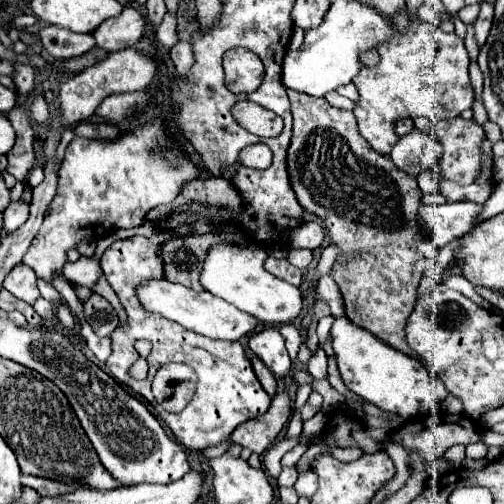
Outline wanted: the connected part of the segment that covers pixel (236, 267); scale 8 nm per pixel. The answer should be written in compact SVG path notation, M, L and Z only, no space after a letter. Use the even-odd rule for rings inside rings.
M234 243L214 245L208 251L204 269L202 269L202 285L206 291L226 299L228 303L236 305L238 309L254 315L262 323L268 325L286 325L292 323L302 311L302 293L298 287L274 277L272 273L264 271L262 263L266 259L266 249L260 245L248 245L246 249L238 249Z

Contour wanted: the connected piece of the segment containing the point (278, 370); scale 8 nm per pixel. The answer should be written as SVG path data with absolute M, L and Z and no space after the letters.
M268 327L262 333L252 335L250 349L264 361L264 365L276 377L284 377L292 367L292 361L284 347L284 337L280 335L280 331L276 327Z

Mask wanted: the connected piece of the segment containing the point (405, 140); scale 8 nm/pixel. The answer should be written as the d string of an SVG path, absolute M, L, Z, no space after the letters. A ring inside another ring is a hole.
M414 129L412 133L400 137L400 141L392 147L388 157L392 159L392 163L396 163L400 171L412 177L418 177L432 163L436 163L440 155L442 155L440 143L436 143L432 135L426 135Z

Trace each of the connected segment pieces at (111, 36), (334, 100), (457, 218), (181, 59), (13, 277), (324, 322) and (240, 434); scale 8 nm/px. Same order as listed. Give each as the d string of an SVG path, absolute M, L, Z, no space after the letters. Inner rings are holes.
M128 5L118 17L106 19L94 31L94 39L102 49L118 51L136 45L142 39L144 27L146 27L146 19L142 17L142 13L136 7Z
M335 91L328 92L325 95L325 99L334 107L344 110L353 111L355 103L350 99L339 95Z
M458 201L438 207L422 207L420 215L424 221L424 233L432 237L438 249L442 249L450 241L460 239L460 235L466 235L472 227L476 227L482 211L484 205L480 203Z
M178 41L172 49L170 49L170 59L176 65L176 71L188 71L188 67L192 65L192 51L188 47L186 41Z
M18 263L4 279L4 289L8 289L14 297L26 301L26 303L34 303L40 297L40 291L36 287L36 273L24 265Z
M332 315L326 316L318 322L316 333L319 338L319 346L324 347L325 342L328 339L329 332L334 322L334 317Z
M280 391L268 411L258 417L258 419L250 419L248 423L242 423L238 425L230 439L242 447L248 447L252 449L254 453L262 455L272 443L274 439L278 437L278 433L284 429L284 425L290 421L290 415L292 415L292 401L290 401L290 395L286 391Z

